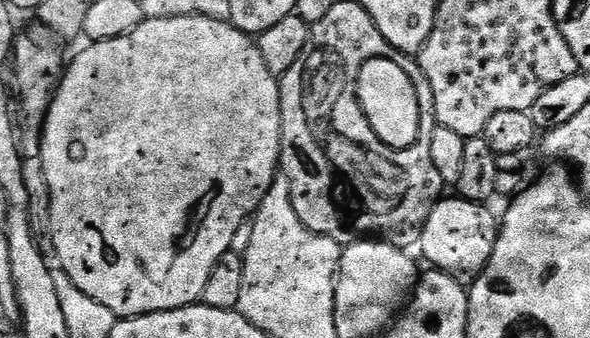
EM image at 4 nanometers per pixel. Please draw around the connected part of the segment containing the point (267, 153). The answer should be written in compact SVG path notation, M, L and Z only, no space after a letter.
M175 16L174 18L145 18L141 24L130 34L122 34L118 38L109 40L98 40L87 45L76 57L71 57L70 63L65 67L64 75L60 77L60 84L56 87L56 92L52 95L52 101L48 107L48 113L44 119L44 130L40 134L40 157L42 166L46 170L46 180L50 186L50 218L52 219L53 250L55 259L60 259L59 267L82 290L82 294L90 294L94 302L102 302L102 306L107 306L114 310L117 318L127 318L130 316L145 316L155 312L165 312L166 310L178 310L191 304L201 303L206 281L210 279L210 274L214 271L214 266L218 266L218 258L222 254L233 251L236 235L240 232L240 227L247 225L255 217L258 206L262 198L266 198L266 190L275 182L280 167L280 81L278 77L266 66L266 61L258 50L255 39L249 33L235 28L227 20L219 20L217 16Z

